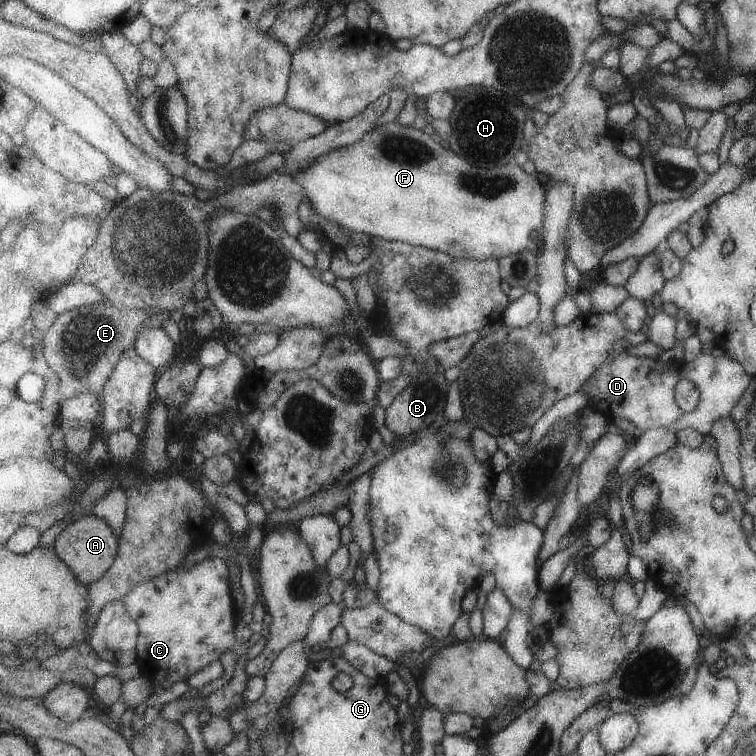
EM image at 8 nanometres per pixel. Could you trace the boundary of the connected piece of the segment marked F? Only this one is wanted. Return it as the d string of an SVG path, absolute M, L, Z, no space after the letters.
M396 121L386 123L372 129L361 141L358 141L354 146L342 148L342 150L334 150L324 155L313 165L300 171L297 176L297 181L300 181L305 186L305 191L308 198L316 211L326 218L328 221L354 232L366 232L372 234L373 237L381 237L384 240L394 241L402 240L402 242L410 242L416 246L426 246L426 248L434 248L446 254L454 252L462 252L466 250L466 258L476 258L476 260L486 260L486 258L501 259L508 255L514 255L520 251L530 251L535 255L539 253L541 244L543 243L541 230L544 220L545 194L547 193L548 183L538 177L536 174L528 174L514 162L508 162L506 158L506 147L504 143L504 158L502 162L494 164L494 166L478 166L478 160L466 160L466 156L458 156L458 152L454 152L444 143L434 141L434 138L424 131L416 129L412 126L404 126Z

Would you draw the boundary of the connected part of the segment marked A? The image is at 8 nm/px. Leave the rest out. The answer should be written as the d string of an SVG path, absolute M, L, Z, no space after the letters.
M88 513L70 523L57 537L55 551L73 568L77 577L90 586L113 567L121 552L121 539L113 526L101 516Z

